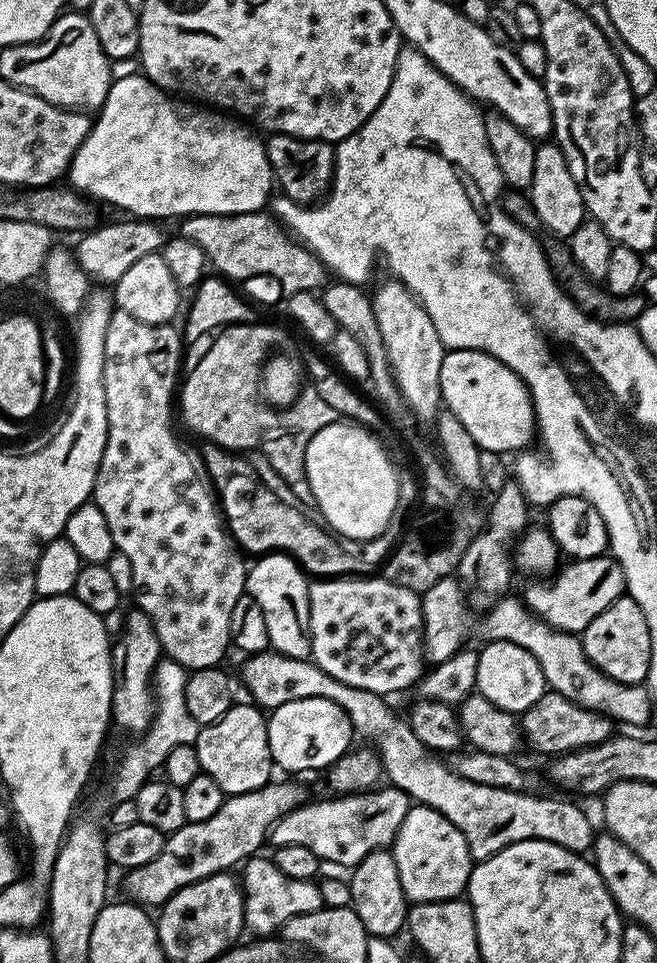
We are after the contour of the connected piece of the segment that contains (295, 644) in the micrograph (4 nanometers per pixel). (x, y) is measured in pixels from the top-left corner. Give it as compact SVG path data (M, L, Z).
M274 552L259 557L256 565L248 568L247 595L258 602L266 618L266 634L270 634L271 651L286 658L307 660L312 654L312 631L310 630L309 577L291 556Z

